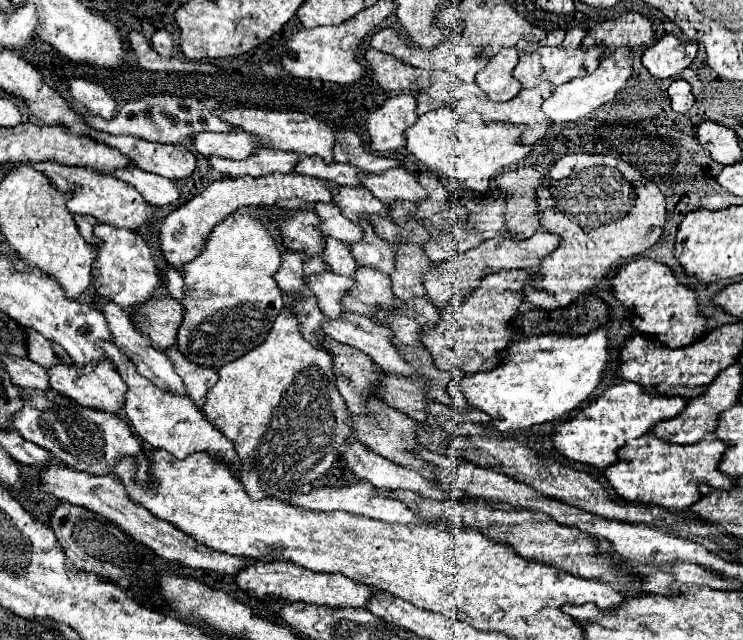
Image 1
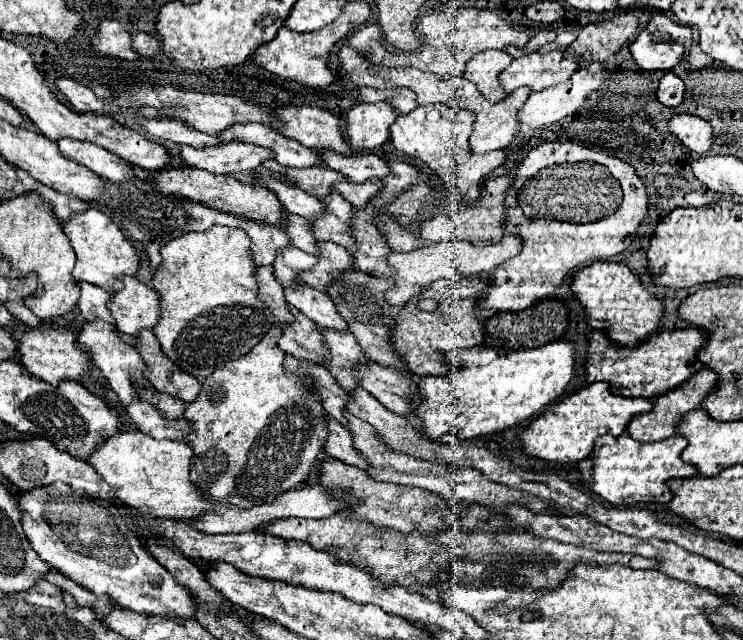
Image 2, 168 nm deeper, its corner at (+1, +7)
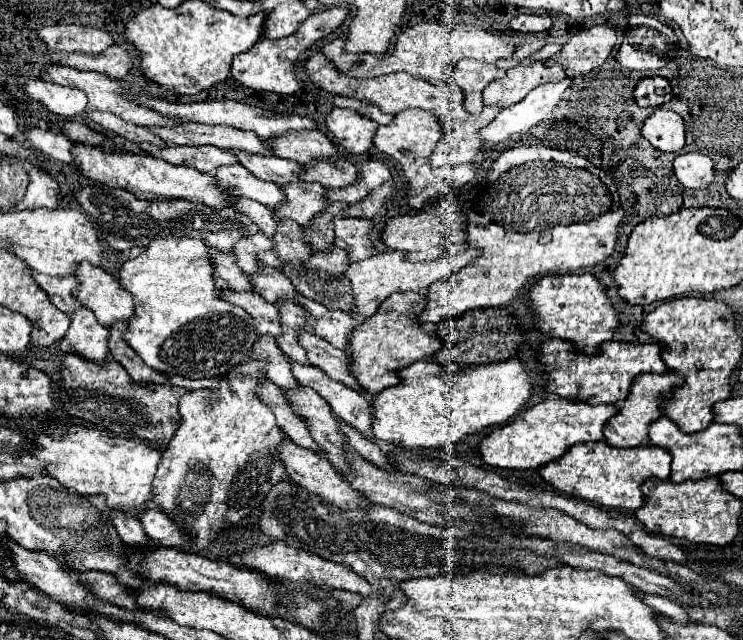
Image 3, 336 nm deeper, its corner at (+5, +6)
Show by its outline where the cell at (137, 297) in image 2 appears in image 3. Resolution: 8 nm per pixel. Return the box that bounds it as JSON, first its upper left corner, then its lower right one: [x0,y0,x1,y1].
[73,262,133,326]

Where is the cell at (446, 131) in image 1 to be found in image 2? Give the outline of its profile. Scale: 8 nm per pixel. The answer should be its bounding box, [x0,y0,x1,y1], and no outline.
[391,105,507,185]

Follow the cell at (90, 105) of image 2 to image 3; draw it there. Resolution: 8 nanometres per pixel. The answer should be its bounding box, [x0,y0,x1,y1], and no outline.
[23,80,87,118]

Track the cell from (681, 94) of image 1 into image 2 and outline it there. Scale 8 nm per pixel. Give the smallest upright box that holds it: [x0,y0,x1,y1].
[657,73,685,107]

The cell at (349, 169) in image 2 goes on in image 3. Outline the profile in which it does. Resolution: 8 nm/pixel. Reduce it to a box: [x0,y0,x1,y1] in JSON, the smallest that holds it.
[269,130,339,166]

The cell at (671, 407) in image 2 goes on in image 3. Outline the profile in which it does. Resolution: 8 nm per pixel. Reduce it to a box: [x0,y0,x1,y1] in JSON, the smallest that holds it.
[603,374,681,448]

